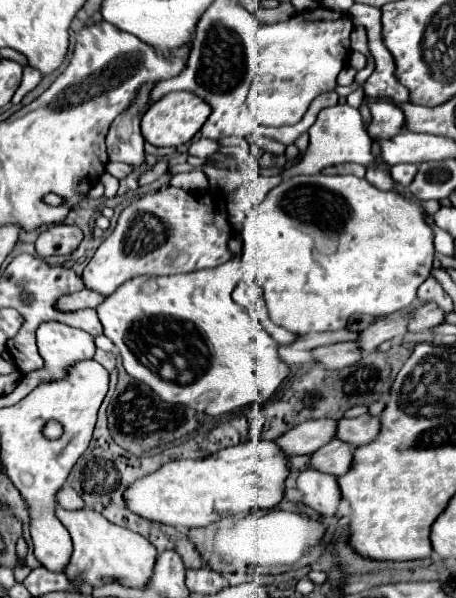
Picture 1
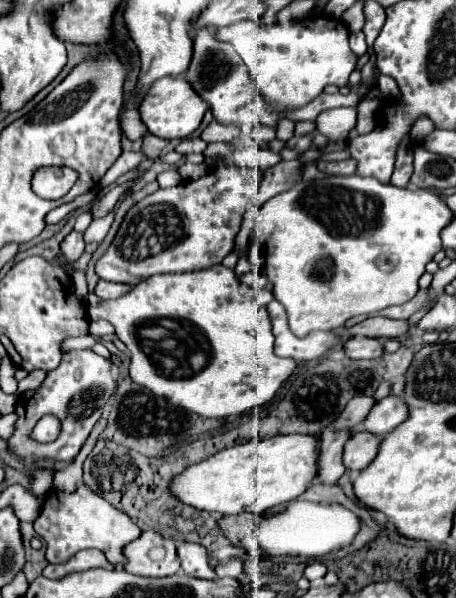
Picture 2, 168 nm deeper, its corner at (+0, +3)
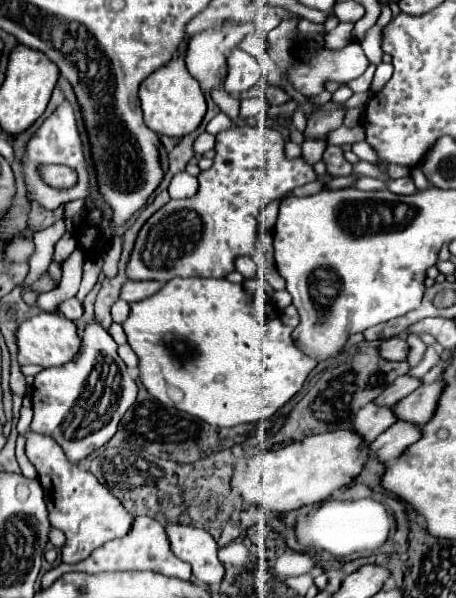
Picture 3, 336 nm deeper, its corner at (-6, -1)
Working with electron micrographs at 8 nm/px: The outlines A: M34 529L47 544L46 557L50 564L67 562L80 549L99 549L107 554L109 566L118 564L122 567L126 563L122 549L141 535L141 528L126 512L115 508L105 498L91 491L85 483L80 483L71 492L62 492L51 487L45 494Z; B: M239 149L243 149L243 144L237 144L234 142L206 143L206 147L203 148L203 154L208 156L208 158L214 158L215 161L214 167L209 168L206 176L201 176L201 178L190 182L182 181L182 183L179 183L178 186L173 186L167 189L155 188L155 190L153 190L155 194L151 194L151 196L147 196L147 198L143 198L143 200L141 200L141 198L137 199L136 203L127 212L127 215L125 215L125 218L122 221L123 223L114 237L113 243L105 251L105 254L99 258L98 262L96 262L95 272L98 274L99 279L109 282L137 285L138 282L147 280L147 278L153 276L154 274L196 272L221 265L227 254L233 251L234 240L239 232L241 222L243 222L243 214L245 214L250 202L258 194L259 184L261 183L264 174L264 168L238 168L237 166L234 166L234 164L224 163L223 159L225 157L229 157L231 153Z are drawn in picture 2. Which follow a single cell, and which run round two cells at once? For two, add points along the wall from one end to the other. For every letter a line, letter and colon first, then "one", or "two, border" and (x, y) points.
A: one
B: one

